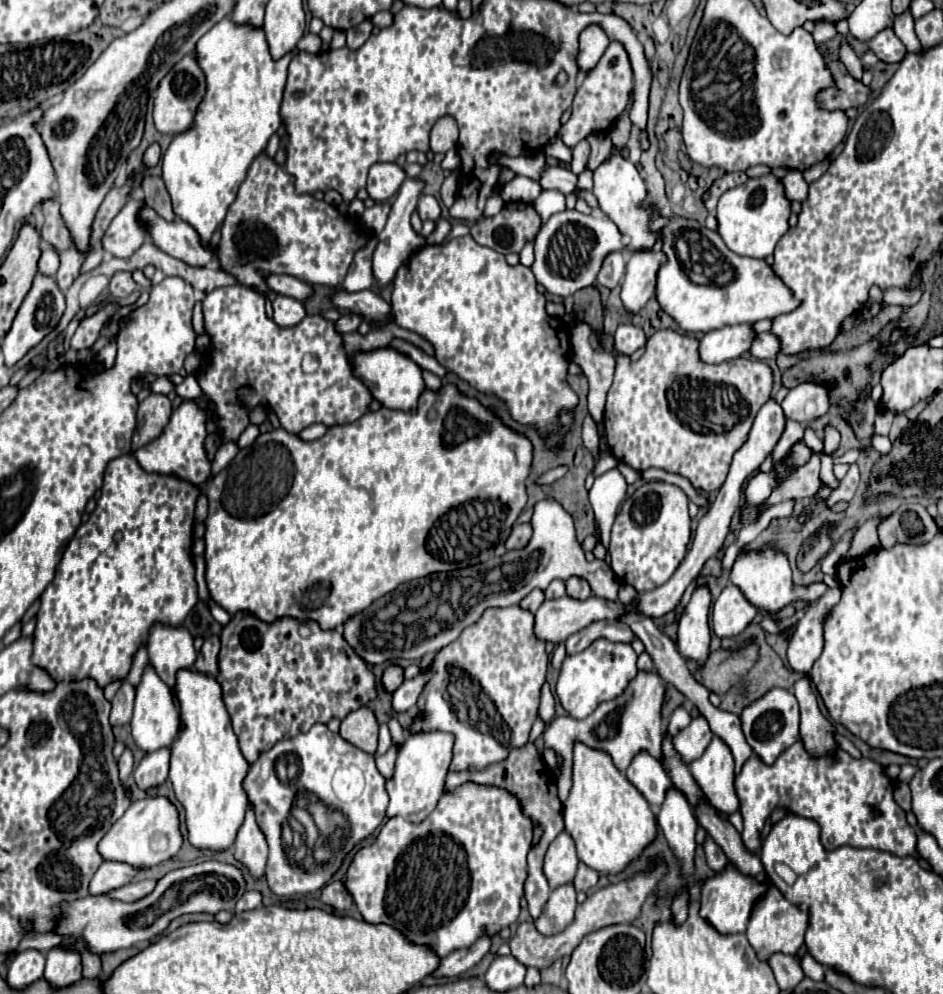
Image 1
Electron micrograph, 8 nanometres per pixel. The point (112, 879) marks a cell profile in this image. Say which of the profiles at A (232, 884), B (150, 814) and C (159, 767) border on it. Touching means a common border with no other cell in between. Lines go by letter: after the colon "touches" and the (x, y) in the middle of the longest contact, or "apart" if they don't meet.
A: touches (96, 895)
B: touches (124, 862)
C: apart

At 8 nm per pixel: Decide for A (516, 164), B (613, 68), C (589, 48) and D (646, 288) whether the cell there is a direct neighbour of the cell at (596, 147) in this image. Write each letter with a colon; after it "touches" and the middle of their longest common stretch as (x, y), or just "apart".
A: apart
B: touches (594, 130)
C: apart
D: apart

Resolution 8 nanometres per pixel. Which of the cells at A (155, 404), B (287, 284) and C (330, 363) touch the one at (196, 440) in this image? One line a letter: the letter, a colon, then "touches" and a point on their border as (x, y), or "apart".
A: touches (156, 436)
B: apart
C: touches (205, 440)

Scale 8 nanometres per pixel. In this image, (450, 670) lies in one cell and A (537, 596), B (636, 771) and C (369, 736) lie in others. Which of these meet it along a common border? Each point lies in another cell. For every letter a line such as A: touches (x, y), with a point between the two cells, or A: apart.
A: touches (525, 609)
B: apart
C: apart

